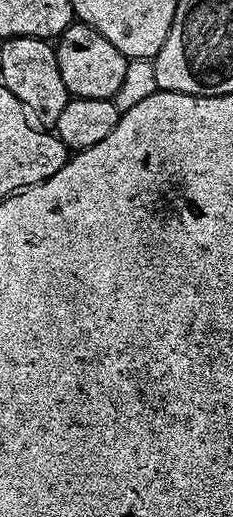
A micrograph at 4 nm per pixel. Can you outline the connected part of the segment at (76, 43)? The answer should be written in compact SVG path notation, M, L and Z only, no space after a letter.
M75 21L68 29L64 29L64 33L57 36L54 52L56 53L56 61L60 65L60 77L64 77L64 85L73 98L113 99L116 89L120 89L120 84L124 81L124 69L128 62L127 56L122 55L120 49L116 49L116 45L112 45L112 41L108 41L87 23Z

